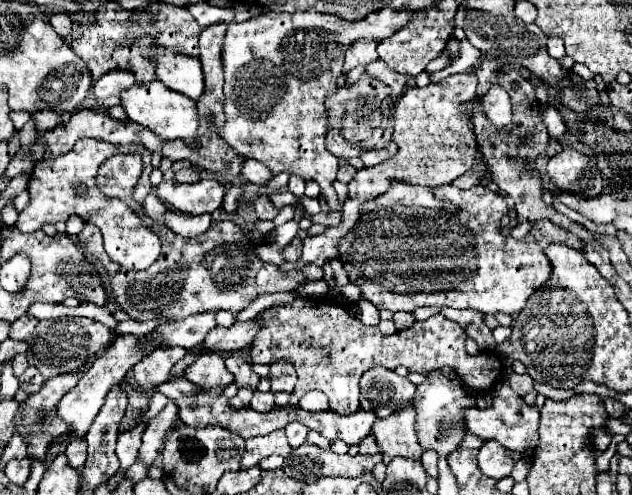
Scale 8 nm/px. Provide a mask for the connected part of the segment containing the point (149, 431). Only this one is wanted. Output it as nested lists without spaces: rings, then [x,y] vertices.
[[[168,400],[166,408],[160,410],[146,426],[144,434],[142,434],[142,446],[140,446],[140,454],[138,458],[144,464],[152,464],[158,456],[158,450],[164,444],[166,434],[170,432],[170,428],[174,426],[174,422],[178,422],[178,408],[174,408],[174,402]]]

